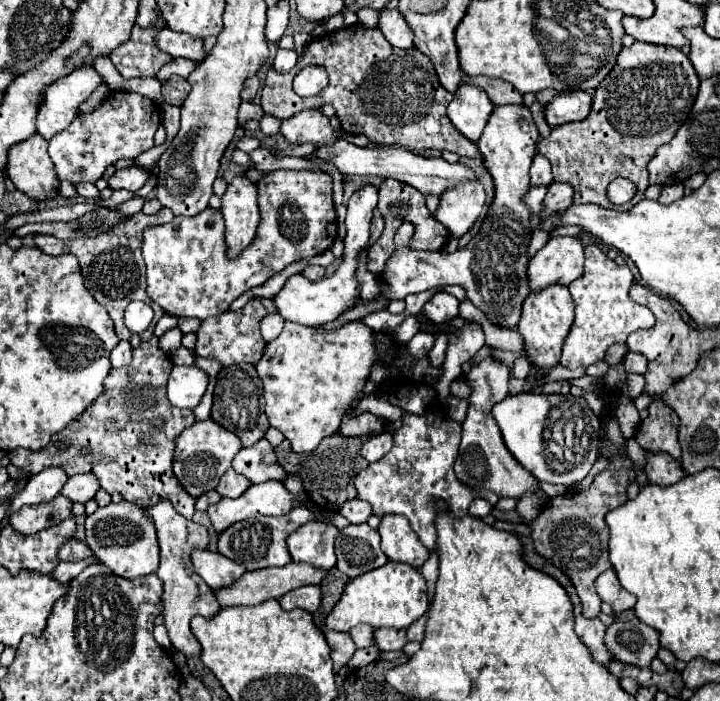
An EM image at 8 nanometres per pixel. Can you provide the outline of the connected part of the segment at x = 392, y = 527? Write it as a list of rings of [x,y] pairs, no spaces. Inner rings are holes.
[[[387,515],[381,519],[377,531],[381,535],[381,549],[389,557],[389,561],[407,563],[415,569],[427,561],[429,551],[423,547],[423,543],[407,523],[407,517]]]

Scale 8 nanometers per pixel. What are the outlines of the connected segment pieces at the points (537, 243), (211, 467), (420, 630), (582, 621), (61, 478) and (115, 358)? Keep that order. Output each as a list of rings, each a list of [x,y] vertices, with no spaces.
[[[535,227],[535,231],[533,231],[533,239],[531,239],[531,245],[529,245],[529,253],[531,253],[531,257],[533,257],[533,255],[535,255],[535,253],[549,241],[553,229],[555,229],[555,227],[551,227],[551,231],[543,231],[543,227]]]
[[[213,419],[197,421],[177,437],[177,449],[175,449],[175,461],[173,461],[175,477],[179,479],[179,483],[189,495],[199,497],[217,487],[219,479],[231,467],[231,461],[239,453],[239,449],[241,449],[241,443],[237,435],[219,427],[219,423],[215,423]]]
[[[423,615],[421,619],[417,619],[417,621],[407,629],[407,639],[421,643],[423,637],[425,637],[425,623],[427,623],[427,615]]]
[[[577,615],[575,617],[575,631],[579,635],[579,639],[589,647],[593,659],[599,663],[599,665],[607,665],[613,657],[611,653],[607,651],[605,643],[603,643],[603,637],[605,637],[605,625],[595,617],[595,619],[587,619],[583,615]]]
[[[59,467],[43,469],[41,473],[33,475],[27,481],[25,489],[13,499],[9,513],[19,511],[23,505],[37,505],[37,503],[45,503],[45,501],[55,499],[61,493],[67,479],[69,479],[67,473],[63,473],[63,469],[59,469]]]
[[[121,341],[113,351],[111,351],[111,367],[119,369],[131,363],[131,345],[129,341]]]

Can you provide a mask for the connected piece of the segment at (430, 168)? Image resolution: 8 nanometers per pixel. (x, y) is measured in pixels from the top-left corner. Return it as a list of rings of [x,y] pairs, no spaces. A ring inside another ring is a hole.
[[[345,139],[335,141],[331,147],[319,147],[313,151],[313,155],[321,161],[333,163],[343,175],[377,175],[377,177],[391,177],[403,183],[413,185],[415,189],[419,189],[423,195],[433,193],[433,195],[441,195],[447,187],[457,185],[459,181],[465,183],[469,179],[475,179],[475,173],[461,165],[461,163],[447,163],[445,159],[427,159],[427,157],[419,157],[413,155],[411,151],[403,149],[403,147],[357,147],[353,143],[347,143]]]

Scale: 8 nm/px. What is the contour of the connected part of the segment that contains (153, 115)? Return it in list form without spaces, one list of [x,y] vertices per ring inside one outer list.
[[[119,91],[115,97],[105,99],[95,111],[89,115],[79,113],[73,123],[57,133],[49,141],[49,155],[55,163],[57,177],[63,181],[79,183],[101,179],[105,169],[119,159],[135,159],[143,151],[153,147],[153,135],[161,123],[159,105],[143,95]]]

